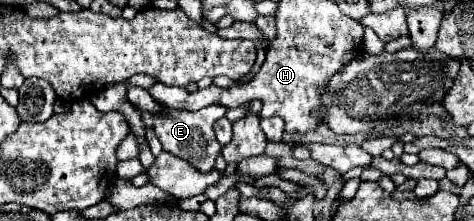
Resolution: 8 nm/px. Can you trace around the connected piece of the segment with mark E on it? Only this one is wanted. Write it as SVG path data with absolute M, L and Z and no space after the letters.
M220 105L204 107L200 111L166 111L166 115L160 115L160 117L154 117L152 113L142 111L144 123L154 127L154 131L156 131L162 147L166 151L182 157L194 169L198 169L202 173L208 173L208 171L214 169L216 157L222 151L222 145L216 141L212 125L214 125L214 121L218 121L220 117L224 117L224 113L226 113L226 107L220 107Z

